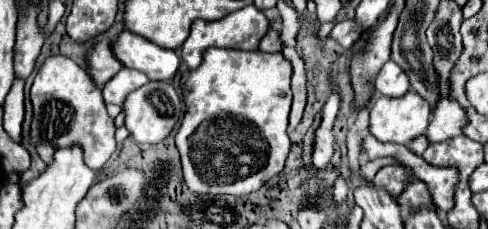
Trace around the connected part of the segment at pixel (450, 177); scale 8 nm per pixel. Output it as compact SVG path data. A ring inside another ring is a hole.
M373 136L365 138L365 150L369 154L371 160L375 158L385 158L391 156L395 160L399 160L399 164L407 166L409 172L413 172L413 176L421 182L427 184L433 204L443 210L449 212L455 206L455 188L459 184L459 170L455 166L433 166L427 164L421 156L413 154L407 146L401 144L383 144Z

